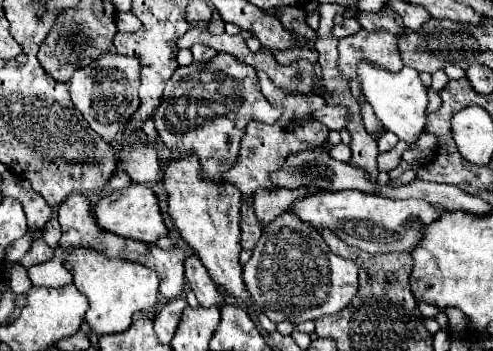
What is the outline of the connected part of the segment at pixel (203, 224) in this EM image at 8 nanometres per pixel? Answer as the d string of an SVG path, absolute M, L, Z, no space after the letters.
M182 156L176 162L170 162L164 172L164 186L170 194L170 216L178 228L182 240L198 254L206 266L210 278L234 298L248 302L250 296L244 288L242 266L238 256L240 248L240 194L234 186L218 188L214 180L200 178L198 158Z

